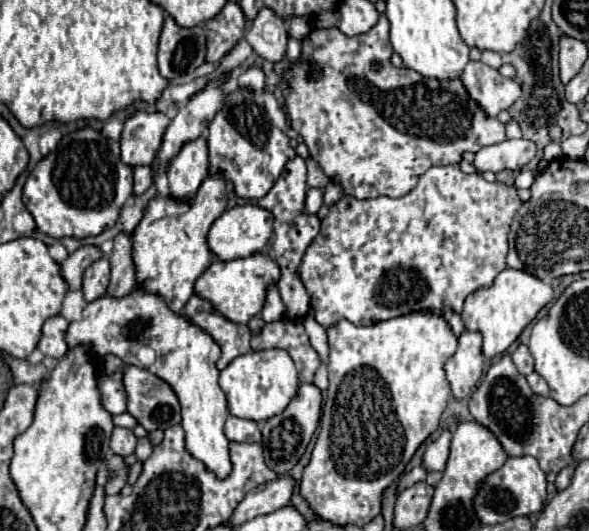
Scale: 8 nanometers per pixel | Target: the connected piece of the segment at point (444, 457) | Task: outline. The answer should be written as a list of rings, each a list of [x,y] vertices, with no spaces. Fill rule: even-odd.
[[[446,429],[440,433],[440,437],[436,441],[432,441],[424,455],[422,455],[422,467],[430,473],[430,471],[442,471],[446,467],[448,461],[448,449],[450,449],[450,439],[452,433]]]

